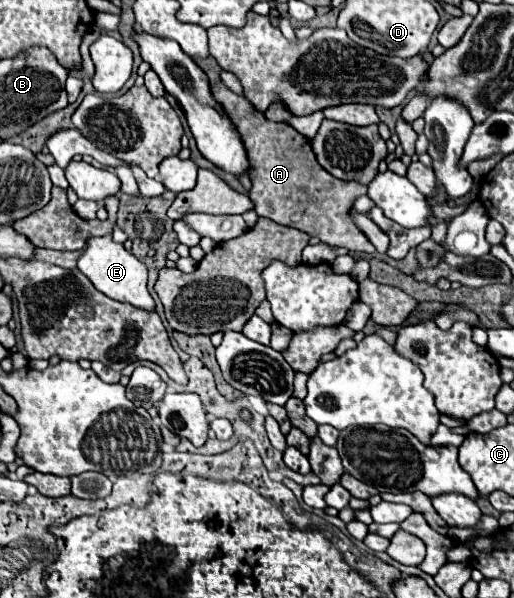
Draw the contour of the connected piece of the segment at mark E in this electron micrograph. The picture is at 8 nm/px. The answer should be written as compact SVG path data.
M111 235L91 237L87 241L87 249L79 257L77 267L107 297L111 297L115 301L131 303L131 305L135 305L139 309L145 309L145 311L155 311L155 301L147 291L147 267L137 257L133 257L123 245L115 243L111 239Z

